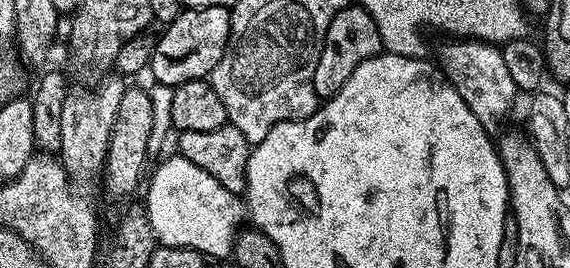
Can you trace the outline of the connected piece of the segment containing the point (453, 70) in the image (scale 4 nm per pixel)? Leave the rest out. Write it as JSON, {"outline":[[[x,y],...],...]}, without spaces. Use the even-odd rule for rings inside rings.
{"outline":[[[451,39],[448,45],[439,49],[437,64],[447,77],[447,81],[455,88],[457,95],[465,99],[469,111],[477,115],[481,127],[488,131],[496,131],[507,121],[511,108],[515,105],[517,90],[513,78],[505,68],[502,48],[489,41],[474,39]]]}

